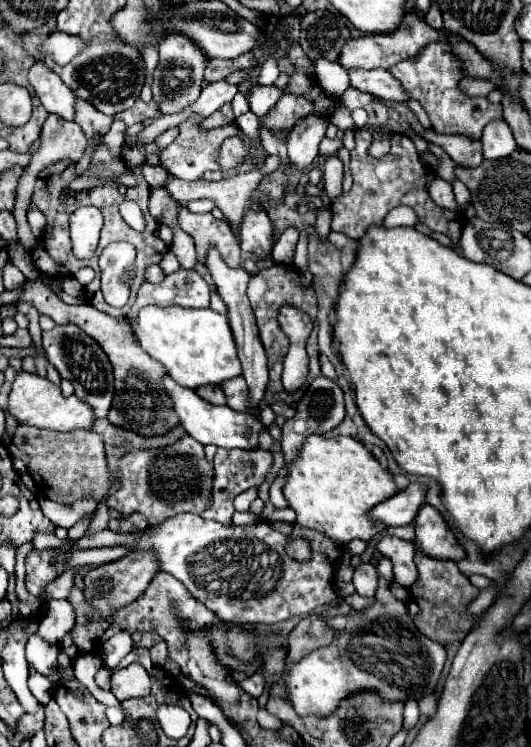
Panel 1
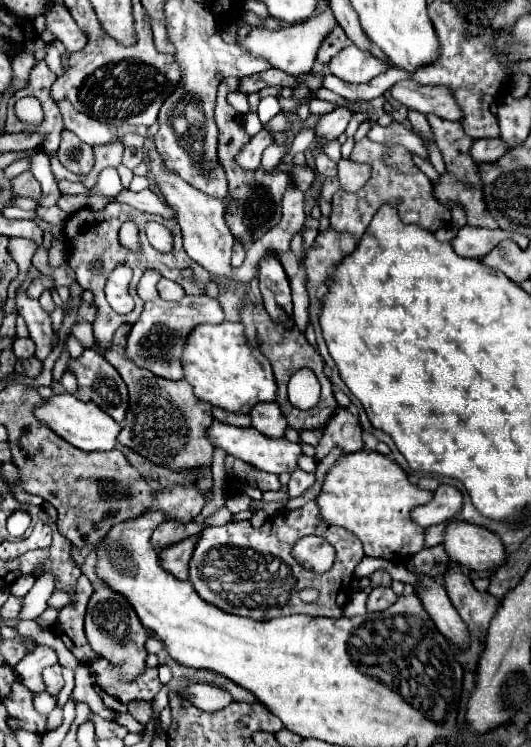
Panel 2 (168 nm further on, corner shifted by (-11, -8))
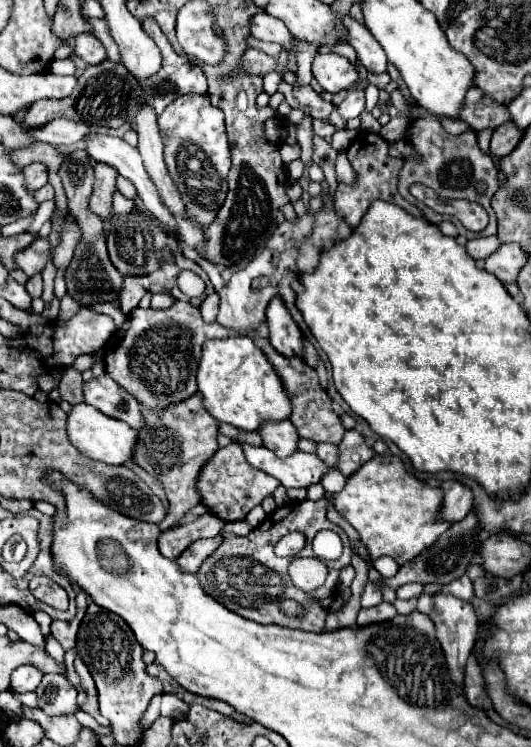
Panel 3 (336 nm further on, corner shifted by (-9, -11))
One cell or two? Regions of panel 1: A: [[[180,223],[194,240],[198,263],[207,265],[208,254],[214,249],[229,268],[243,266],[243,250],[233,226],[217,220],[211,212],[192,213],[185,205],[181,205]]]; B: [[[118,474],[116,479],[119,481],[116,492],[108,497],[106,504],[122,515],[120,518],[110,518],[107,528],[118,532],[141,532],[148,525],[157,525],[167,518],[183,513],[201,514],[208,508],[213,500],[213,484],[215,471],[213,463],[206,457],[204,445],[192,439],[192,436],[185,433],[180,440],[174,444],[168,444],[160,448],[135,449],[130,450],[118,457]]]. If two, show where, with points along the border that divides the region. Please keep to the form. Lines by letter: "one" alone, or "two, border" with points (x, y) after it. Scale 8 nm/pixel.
A: one
B: two, border (122, 516), (137, 510), (149, 524)

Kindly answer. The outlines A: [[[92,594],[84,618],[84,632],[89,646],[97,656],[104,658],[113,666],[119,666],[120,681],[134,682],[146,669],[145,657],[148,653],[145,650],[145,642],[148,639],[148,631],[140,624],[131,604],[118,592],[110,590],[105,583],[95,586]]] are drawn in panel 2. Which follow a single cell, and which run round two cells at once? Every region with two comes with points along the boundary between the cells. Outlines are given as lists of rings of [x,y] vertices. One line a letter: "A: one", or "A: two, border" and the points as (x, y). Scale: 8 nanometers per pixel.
A: one

